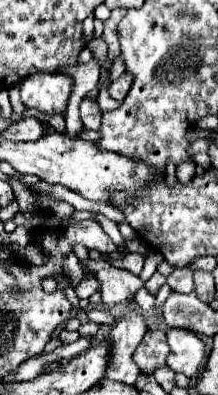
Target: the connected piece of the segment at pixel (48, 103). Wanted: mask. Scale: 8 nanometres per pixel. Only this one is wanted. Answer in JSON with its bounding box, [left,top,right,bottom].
[19,73,73,115]

